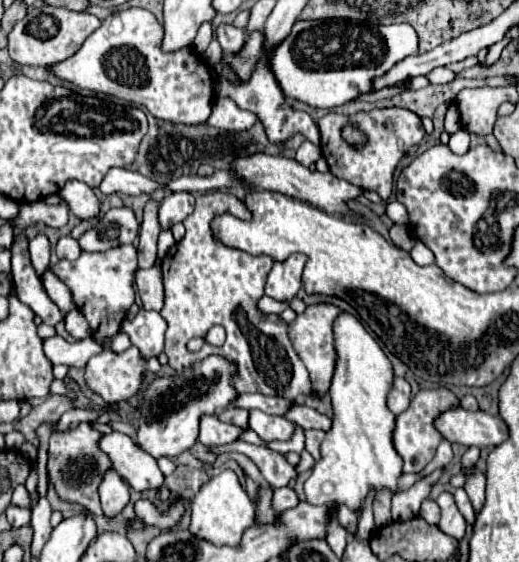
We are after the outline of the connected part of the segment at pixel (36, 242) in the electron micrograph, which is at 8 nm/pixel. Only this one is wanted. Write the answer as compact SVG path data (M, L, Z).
M38 234L30 240L30 258L32 266L36 268L38 274L42 274L48 268L50 262L50 240L46 234Z

